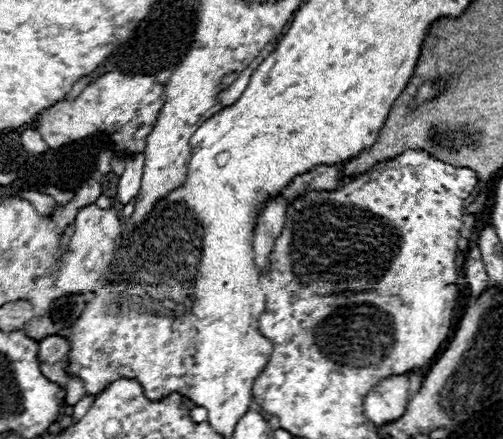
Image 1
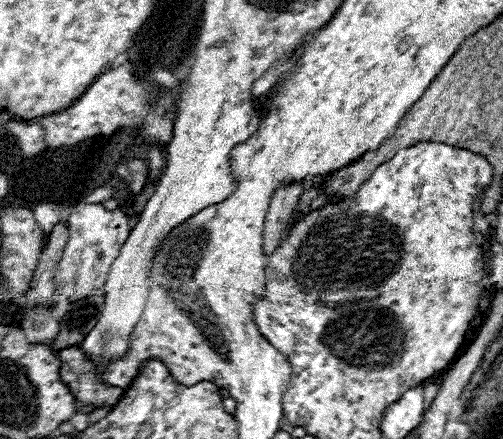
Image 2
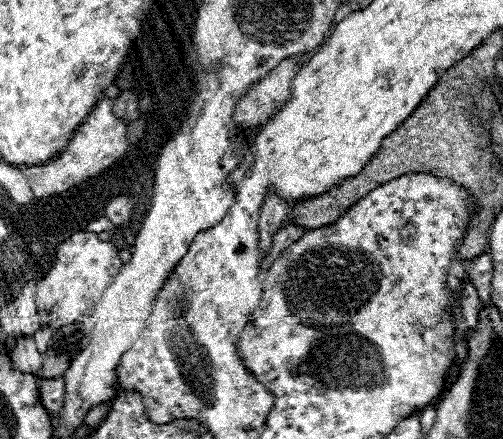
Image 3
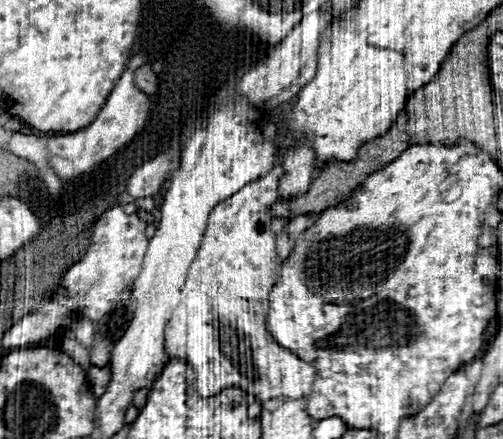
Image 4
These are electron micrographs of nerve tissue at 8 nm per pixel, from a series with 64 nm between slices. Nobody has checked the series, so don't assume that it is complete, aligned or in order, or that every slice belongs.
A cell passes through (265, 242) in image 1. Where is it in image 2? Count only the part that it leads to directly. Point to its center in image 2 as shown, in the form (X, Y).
(283, 202)

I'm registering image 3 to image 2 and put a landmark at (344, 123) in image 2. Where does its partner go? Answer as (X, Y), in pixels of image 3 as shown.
(325, 155)

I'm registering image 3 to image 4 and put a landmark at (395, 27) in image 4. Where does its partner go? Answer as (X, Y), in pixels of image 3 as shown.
(380, 61)

